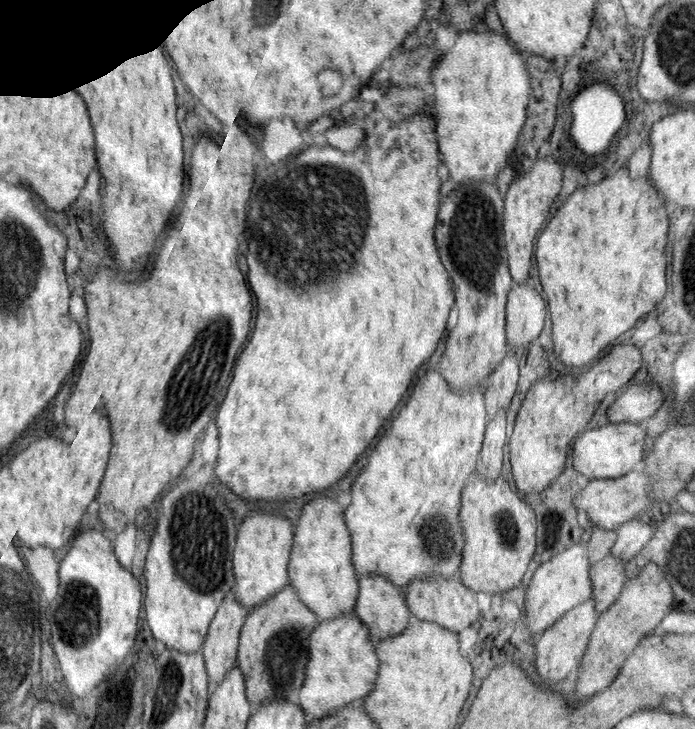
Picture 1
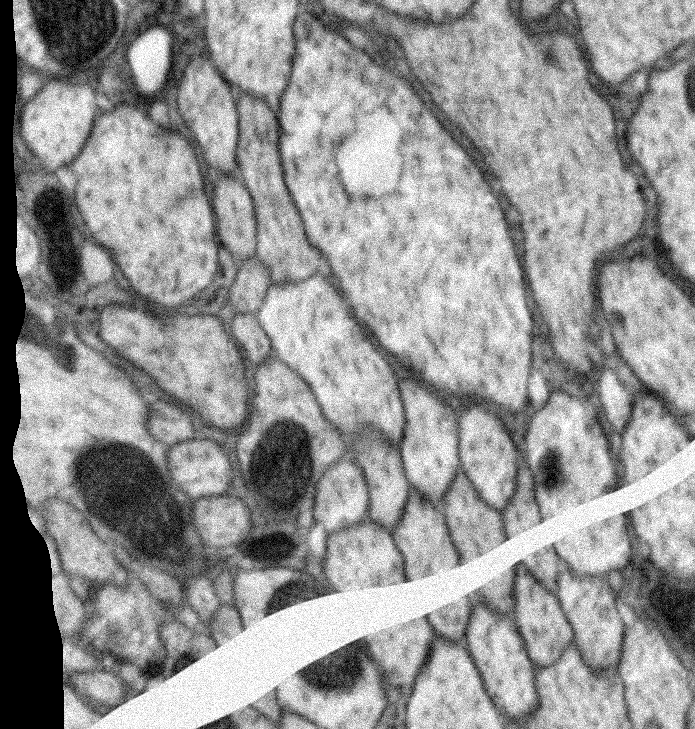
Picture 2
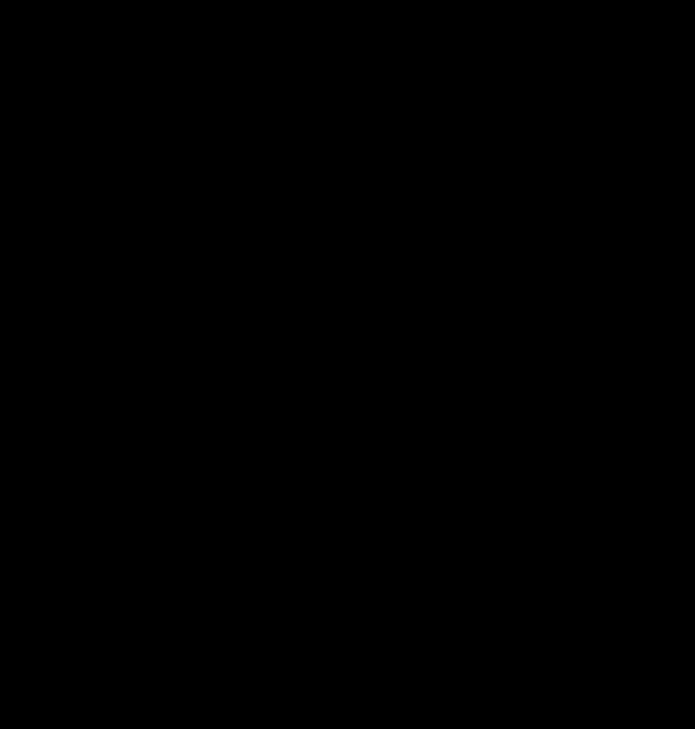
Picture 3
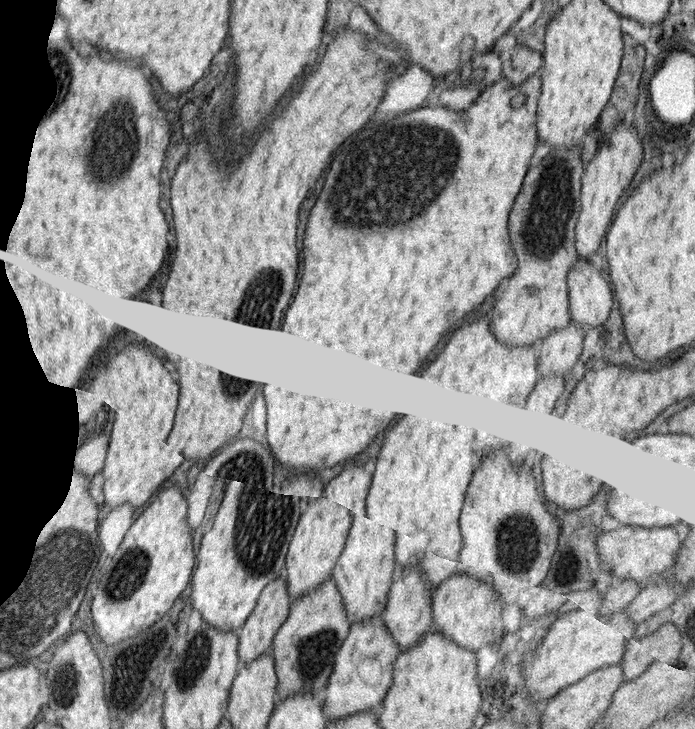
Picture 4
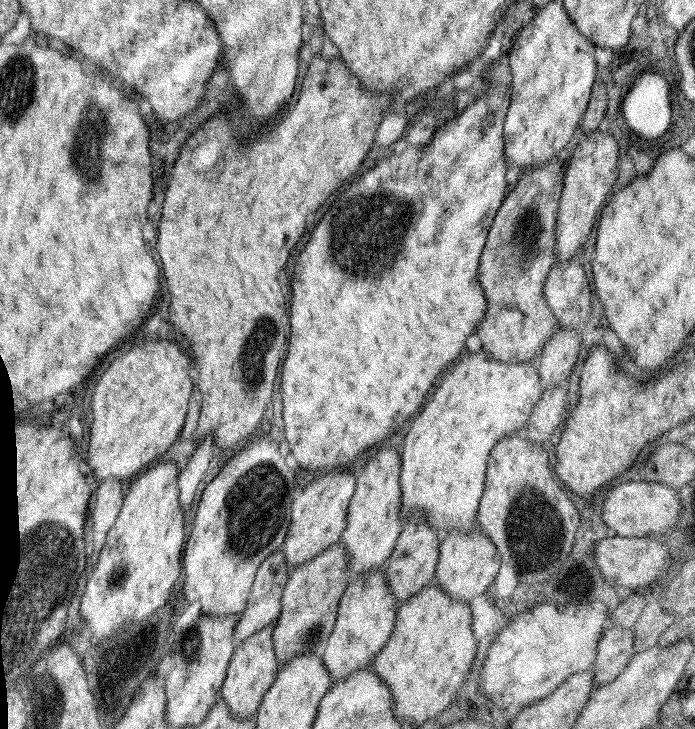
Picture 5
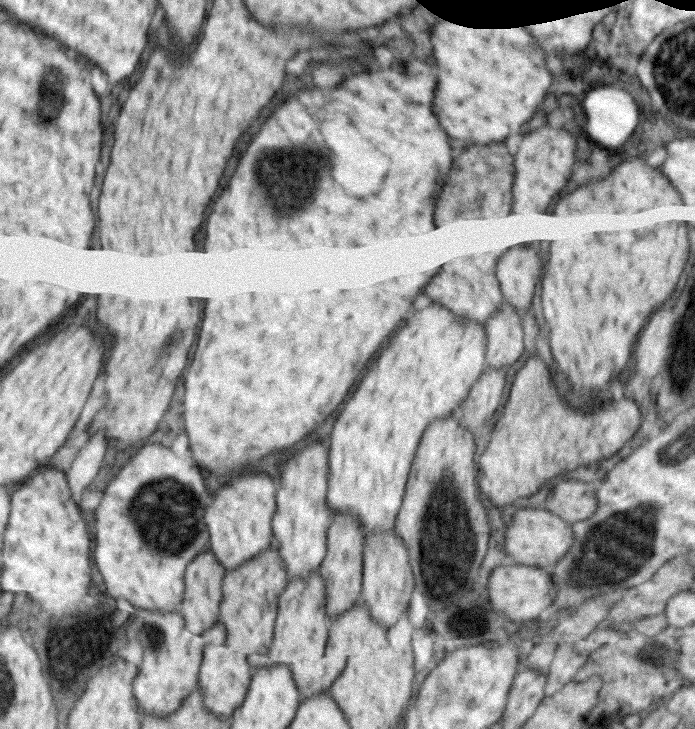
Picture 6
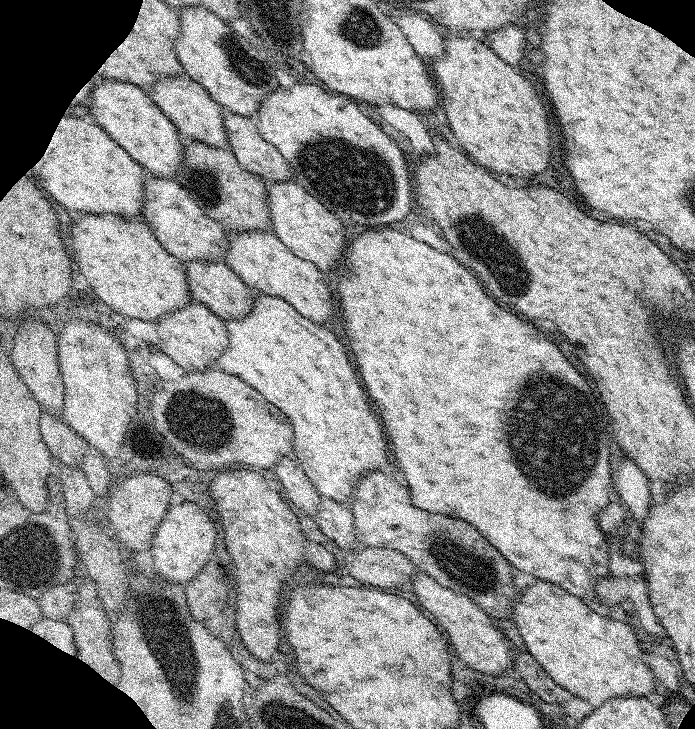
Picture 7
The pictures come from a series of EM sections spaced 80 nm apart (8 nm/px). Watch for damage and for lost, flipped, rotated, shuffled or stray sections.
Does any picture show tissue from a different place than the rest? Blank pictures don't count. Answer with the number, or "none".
none

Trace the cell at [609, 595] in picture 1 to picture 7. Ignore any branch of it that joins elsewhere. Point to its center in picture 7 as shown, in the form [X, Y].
[64, 445]

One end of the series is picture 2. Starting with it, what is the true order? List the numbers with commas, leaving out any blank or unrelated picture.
2, 6, 5, 7, 4, 1

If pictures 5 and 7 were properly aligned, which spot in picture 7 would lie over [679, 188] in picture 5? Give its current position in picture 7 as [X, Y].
[429, 711]

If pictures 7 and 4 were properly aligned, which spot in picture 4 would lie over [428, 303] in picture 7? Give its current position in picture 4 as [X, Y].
[326, 336]

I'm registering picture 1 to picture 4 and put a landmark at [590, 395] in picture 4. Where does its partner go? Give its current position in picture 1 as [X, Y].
[530, 405]

